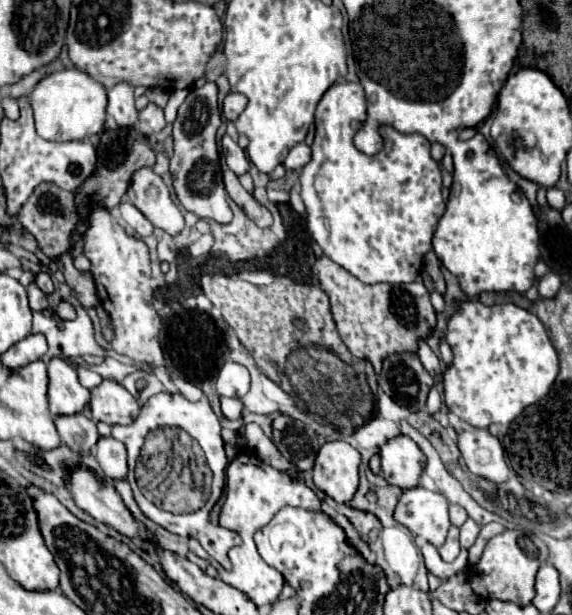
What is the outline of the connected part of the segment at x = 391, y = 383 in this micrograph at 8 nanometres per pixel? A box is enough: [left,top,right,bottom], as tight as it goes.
[381,352,433,410]

